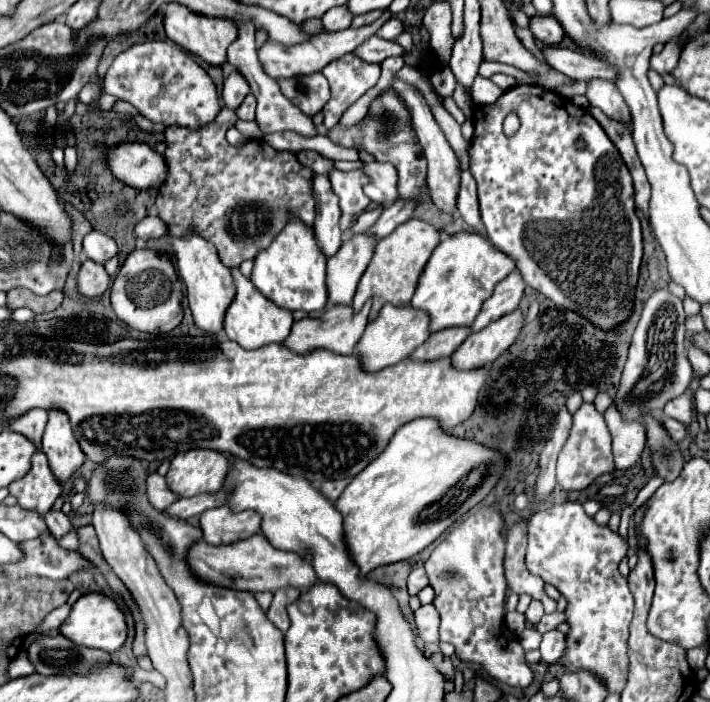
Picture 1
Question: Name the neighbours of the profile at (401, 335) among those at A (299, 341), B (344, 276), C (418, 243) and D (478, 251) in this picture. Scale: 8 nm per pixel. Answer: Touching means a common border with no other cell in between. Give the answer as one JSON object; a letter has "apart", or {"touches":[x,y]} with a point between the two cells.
{"A":{"touches":[360,338]},"B":"apart","C":{"touches":[391,304]},"D":{"touches":[423,311]}}

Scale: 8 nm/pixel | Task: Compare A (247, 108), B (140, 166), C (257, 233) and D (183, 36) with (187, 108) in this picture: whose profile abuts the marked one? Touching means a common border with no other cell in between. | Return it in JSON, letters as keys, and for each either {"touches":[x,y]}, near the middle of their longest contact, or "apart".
{"A":"apart","B":"apart","C":{"touches":[199,125]},"D":{"touches":[182,49]}}

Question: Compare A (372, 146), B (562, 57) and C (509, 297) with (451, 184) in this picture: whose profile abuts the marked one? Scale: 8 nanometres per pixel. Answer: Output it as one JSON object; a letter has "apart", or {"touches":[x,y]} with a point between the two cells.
{"A":{"touches":[413,131]},"B":"apart","C":"apart"}

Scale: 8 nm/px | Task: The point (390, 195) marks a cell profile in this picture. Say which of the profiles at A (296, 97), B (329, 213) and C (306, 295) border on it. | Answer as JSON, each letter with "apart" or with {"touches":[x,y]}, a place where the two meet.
{"A":"apart","B":"apart","C":"apart"}

